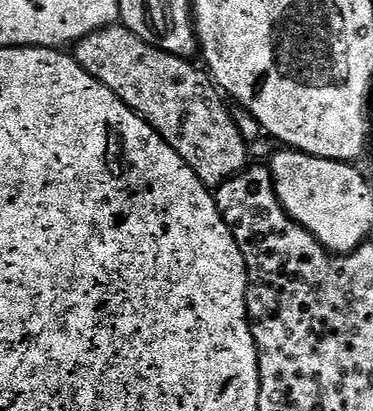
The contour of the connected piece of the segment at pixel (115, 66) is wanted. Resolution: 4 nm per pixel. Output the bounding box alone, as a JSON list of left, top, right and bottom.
[74,26,250,189]

